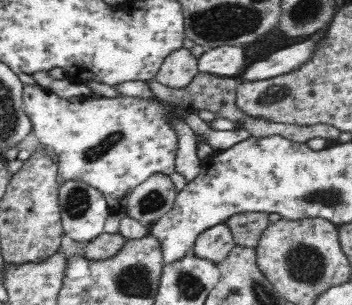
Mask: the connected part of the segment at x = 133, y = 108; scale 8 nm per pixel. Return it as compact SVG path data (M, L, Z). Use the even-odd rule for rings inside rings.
M24 86L22 102L30 122L33 135L39 143L58 157L58 177L61 183L82 181L97 189L111 207L124 209L128 195L150 175L163 173L170 176L176 172L175 158L178 137L172 125L166 121L168 111L161 104L149 100L121 96L118 98L99 97L70 103L57 97L50 89L40 86Z

